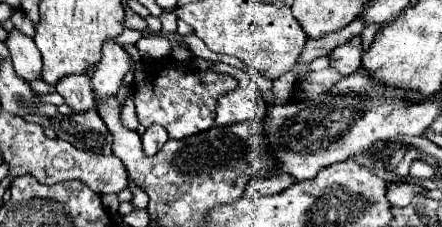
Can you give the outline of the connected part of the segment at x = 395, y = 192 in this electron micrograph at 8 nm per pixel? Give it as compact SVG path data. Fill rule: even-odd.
M392 182L386 184L386 198L392 206L408 206L416 194L420 194L422 188L406 182Z

